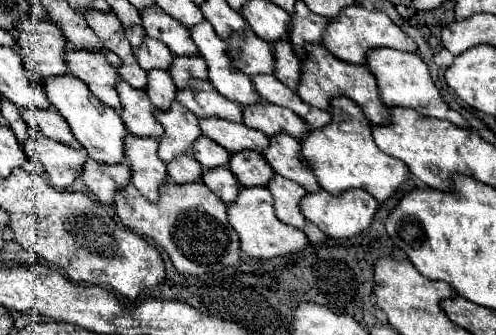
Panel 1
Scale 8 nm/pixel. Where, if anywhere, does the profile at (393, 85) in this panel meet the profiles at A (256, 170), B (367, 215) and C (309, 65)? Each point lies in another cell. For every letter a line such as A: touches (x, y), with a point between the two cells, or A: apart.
A: apart
B: apart
C: touches (377, 86)

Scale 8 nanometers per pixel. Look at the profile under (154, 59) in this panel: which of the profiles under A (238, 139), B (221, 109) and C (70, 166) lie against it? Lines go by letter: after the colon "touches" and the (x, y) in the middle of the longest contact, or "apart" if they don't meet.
A: apart
B: apart
C: apart

